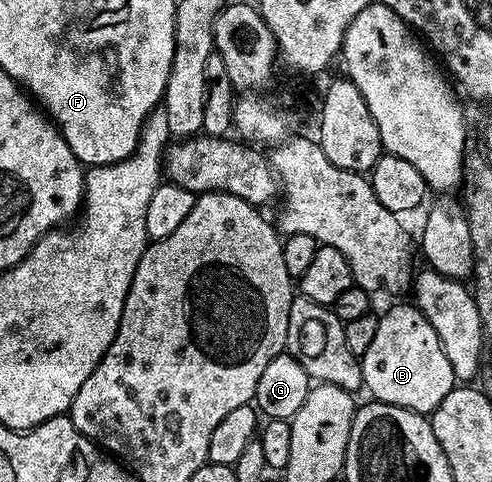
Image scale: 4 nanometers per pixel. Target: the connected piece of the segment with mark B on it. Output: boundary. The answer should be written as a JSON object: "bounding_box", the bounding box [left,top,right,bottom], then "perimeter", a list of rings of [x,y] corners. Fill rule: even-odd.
{"bounding_box":[360,304,457,415],"perimeter":[[[407,304],[396,305],[379,314],[378,332],[360,361],[360,370],[364,372],[363,388],[369,389],[375,400],[387,405],[431,415],[438,403],[450,395],[457,380],[454,371],[450,371],[442,343],[438,343],[438,335],[434,335],[434,327],[430,327],[426,315],[422,315],[415,304]]]}

